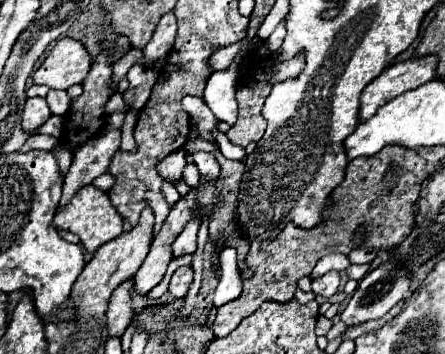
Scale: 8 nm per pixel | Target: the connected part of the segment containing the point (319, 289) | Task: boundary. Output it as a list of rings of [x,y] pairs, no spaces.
[[[332,270],[332,272],[328,272],[322,278],[316,278],[312,282],[312,292],[318,296],[324,296],[324,298],[330,298],[336,294],[338,284],[340,284],[340,274]]]

